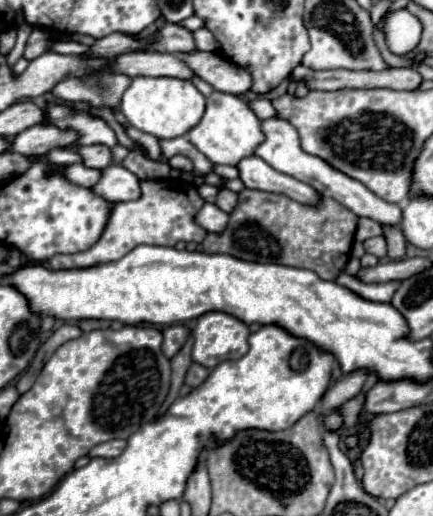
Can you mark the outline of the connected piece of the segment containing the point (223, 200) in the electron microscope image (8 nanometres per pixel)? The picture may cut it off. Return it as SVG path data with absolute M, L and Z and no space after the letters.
M221 189L219 195L217 195L215 205L219 205L219 209L231 213L231 211L235 209L235 205L237 205L237 193L233 193L233 191L229 191L229 189Z

